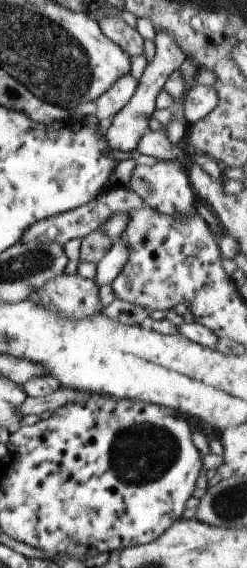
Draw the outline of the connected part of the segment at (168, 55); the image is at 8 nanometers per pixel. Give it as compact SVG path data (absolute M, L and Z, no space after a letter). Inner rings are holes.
M157 32L155 36L156 54L153 61L147 65L139 84L137 84L133 97L129 103L113 118L108 130L104 133L107 145L117 151L133 151L136 149L138 139L150 129L149 120L155 110L155 99L164 89L165 83L174 71L181 69L187 59L183 50L175 43L175 40L165 32Z

